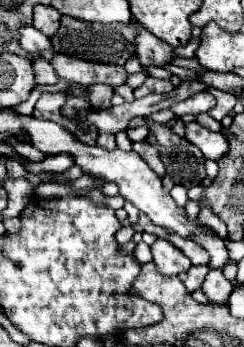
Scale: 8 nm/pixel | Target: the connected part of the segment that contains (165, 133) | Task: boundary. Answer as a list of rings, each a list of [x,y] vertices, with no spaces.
[[[143,117],[133,119],[129,125],[131,127],[139,127],[139,125],[149,127],[147,143],[151,143],[159,149],[161,161],[165,163],[167,173],[173,175],[175,179],[181,179],[181,183],[177,183],[177,185],[185,185],[189,189],[189,187],[201,185],[201,181],[207,177],[205,157],[201,155],[201,151],[197,147],[193,147],[193,143],[189,143],[187,139],[181,139],[179,135],[175,135],[167,125],[159,125],[159,123],[147,121]]]

